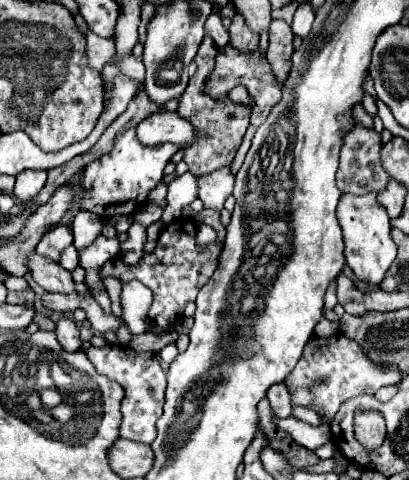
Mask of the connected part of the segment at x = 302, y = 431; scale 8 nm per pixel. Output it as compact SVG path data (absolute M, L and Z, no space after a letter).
M272 414L272 422L276 428L288 432L300 446L306 446L308 450L316 450L320 448L320 444L324 446L328 442L328 436L330 436L330 428L328 424L320 424L320 426L312 426L312 424L306 424L294 416L282 420L278 416Z

